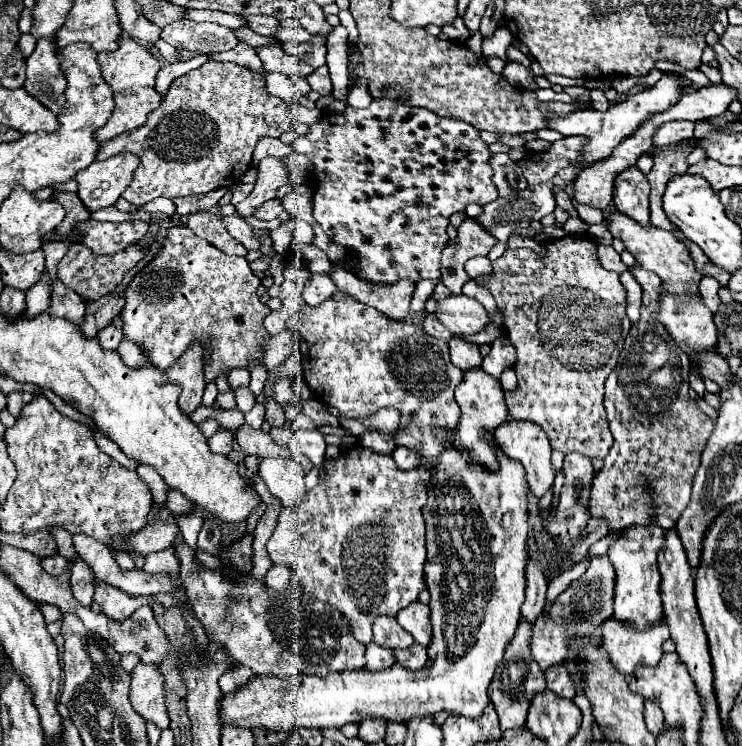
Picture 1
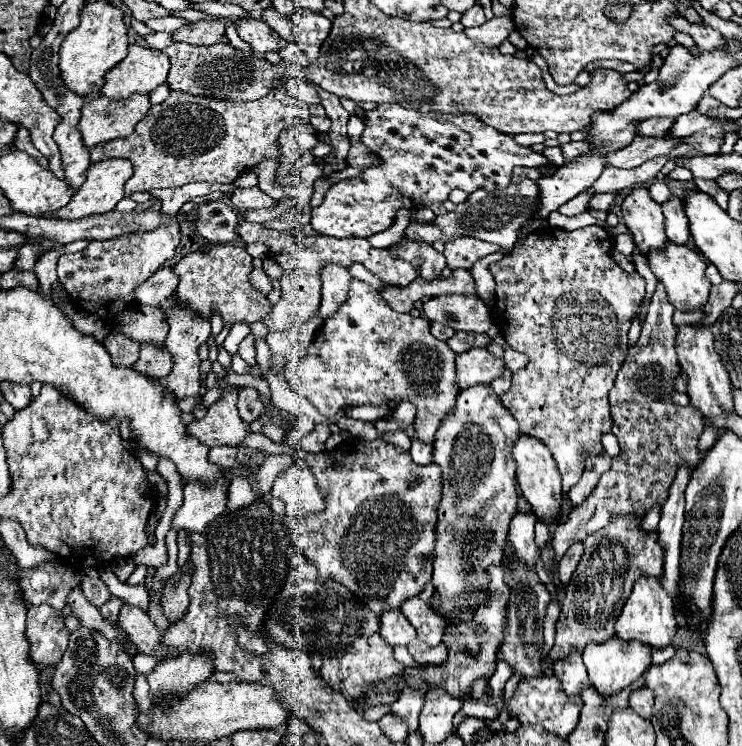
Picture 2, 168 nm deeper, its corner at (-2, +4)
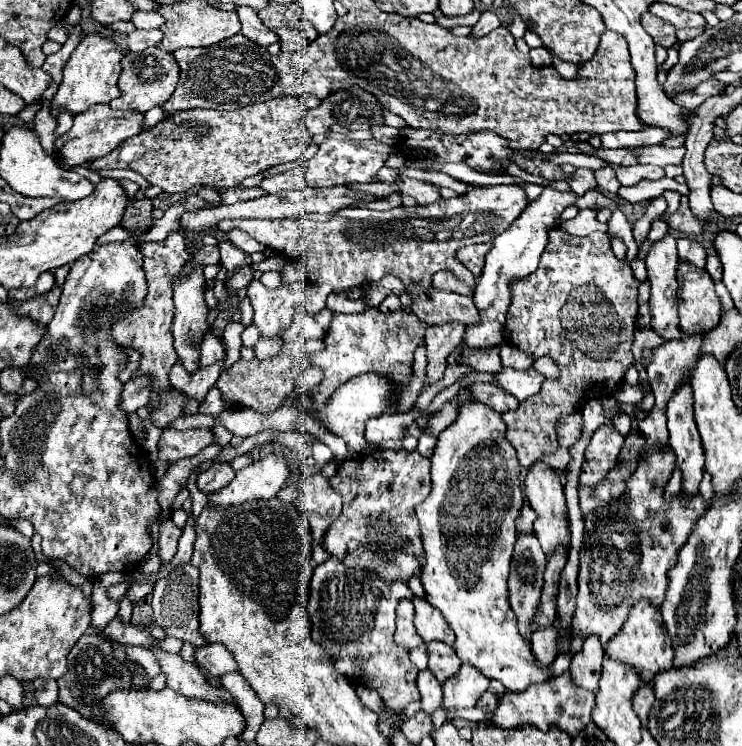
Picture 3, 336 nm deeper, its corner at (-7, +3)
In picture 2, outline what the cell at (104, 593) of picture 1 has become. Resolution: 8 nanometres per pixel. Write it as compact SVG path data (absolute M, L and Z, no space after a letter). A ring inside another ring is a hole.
M125 604L121 614L119 614L119 626L129 634L131 642L139 648L141 654L157 658L157 662L169 660L169 652L165 652L163 642L161 642L161 632L155 628L151 618L147 616L145 610Z

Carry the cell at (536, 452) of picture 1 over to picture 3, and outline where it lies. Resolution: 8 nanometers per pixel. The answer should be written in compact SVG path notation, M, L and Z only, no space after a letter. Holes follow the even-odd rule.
M536 461L536 465L530 467L526 479L524 479L524 491L530 501L530 507L536 511L536 523L534 523L534 535L538 537L542 549L546 555L550 555L558 545L570 547L570 523L568 523L568 511L566 511L566 499L564 489L560 483L560 477L554 469L550 469L546 463Z

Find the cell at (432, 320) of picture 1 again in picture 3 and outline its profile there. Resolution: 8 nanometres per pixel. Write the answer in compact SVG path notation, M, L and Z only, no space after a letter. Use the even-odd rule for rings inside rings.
M458 323L426 329L428 367L426 367L424 387L440 381L444 377L444 371L446 371L446 365L448 365L446 357L450 355L452 349L458 347L460 337L464 337L464 325L458 325Z

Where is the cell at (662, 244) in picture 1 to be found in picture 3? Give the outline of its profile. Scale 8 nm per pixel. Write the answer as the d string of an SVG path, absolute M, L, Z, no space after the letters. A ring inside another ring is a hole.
M690 261L680 263L680 329L682 333L706 333L720 323L720 299L706 269L696 269Z

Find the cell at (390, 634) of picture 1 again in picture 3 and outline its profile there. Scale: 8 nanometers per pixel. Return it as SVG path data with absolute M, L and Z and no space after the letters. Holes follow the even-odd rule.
M408 599L400 601L396 613L398 613L398 619L396 619L394 641L396 641L400 647L404 647L404 649L414 649L414 647L422 645L422 639L420 639L420 635L416 633L414 623L412 623L412 617L414 617L412 603L410 603Z

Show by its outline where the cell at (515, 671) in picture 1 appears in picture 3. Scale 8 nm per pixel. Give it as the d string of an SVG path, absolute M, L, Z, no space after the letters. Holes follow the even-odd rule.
M518 535L512 565L510 565L510 577L508 577L508 601L510 601L512 611L516 613L520 635L528 643L532 637L532 629L528 629L528 625L532 625L532 617L536 617L536 609L540 607L540 589L544 585L544 581L542 581L544 565L546 565L546 553L540 549L540 543L536 541L536 537L534 535Z

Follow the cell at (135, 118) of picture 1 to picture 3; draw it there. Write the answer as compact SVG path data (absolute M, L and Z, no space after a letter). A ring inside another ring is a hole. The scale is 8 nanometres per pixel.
M92 105L92 109L88 109L88 113L76 115L74 127L56 141L56 151L60 153L62 167L70 169L74 165L84 165L86 161L94 161L98 157L108 155L122 141L138 135L142 131L142 125L144 125L144 113L136 113L132 109L114 111L114 109L110 109L110 105Z

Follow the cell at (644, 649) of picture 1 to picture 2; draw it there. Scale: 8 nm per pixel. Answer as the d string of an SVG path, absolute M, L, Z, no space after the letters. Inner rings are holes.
M613 636L603 644L587 644L583 650L583 662L587 666L589 680L599 692L599 696L611 698L631 686L651 666L651 648L639 642L625 642Z

